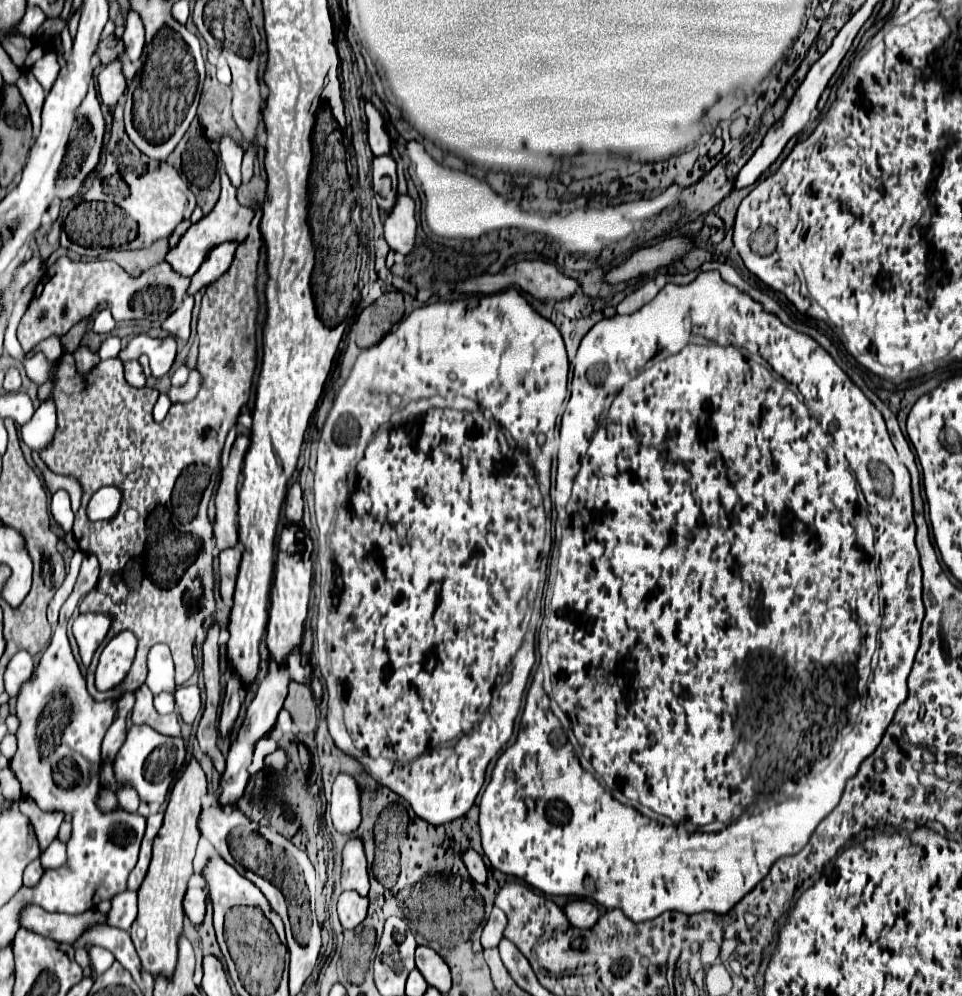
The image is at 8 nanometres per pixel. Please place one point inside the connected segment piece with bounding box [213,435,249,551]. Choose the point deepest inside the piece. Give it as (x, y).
(226, 535)

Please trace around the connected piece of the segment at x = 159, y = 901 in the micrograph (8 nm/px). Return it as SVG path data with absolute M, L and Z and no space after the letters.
M193 757L181 777L175 781L169 793L169 805L165 811L165 821L159 829L159 835L153 841L153 859L147 871L145 881L141 883L139 895L139 915L131 927L131 939L139 953L141 965L151 975L165 973L171 975L177 963L177 939L183 933L183 895L187 883L193 875L193 857L199 841L197 817L201 813L201 797L207 793L207 779Z

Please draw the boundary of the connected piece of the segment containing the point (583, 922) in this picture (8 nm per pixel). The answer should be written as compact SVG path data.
M575 899L565 903L563 913L567 915L567 921L579 929L591 929L599 919L599 909L585 899Z

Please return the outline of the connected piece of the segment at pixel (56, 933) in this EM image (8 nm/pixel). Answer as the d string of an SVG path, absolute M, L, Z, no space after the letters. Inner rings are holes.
M37 905L23 907L23 915L19 915L21 929L35 931L37 935L49 937L59 943L73 943L89 925L103 921L105 915L93 909L81 915L63 915L63 913L47 913Z

